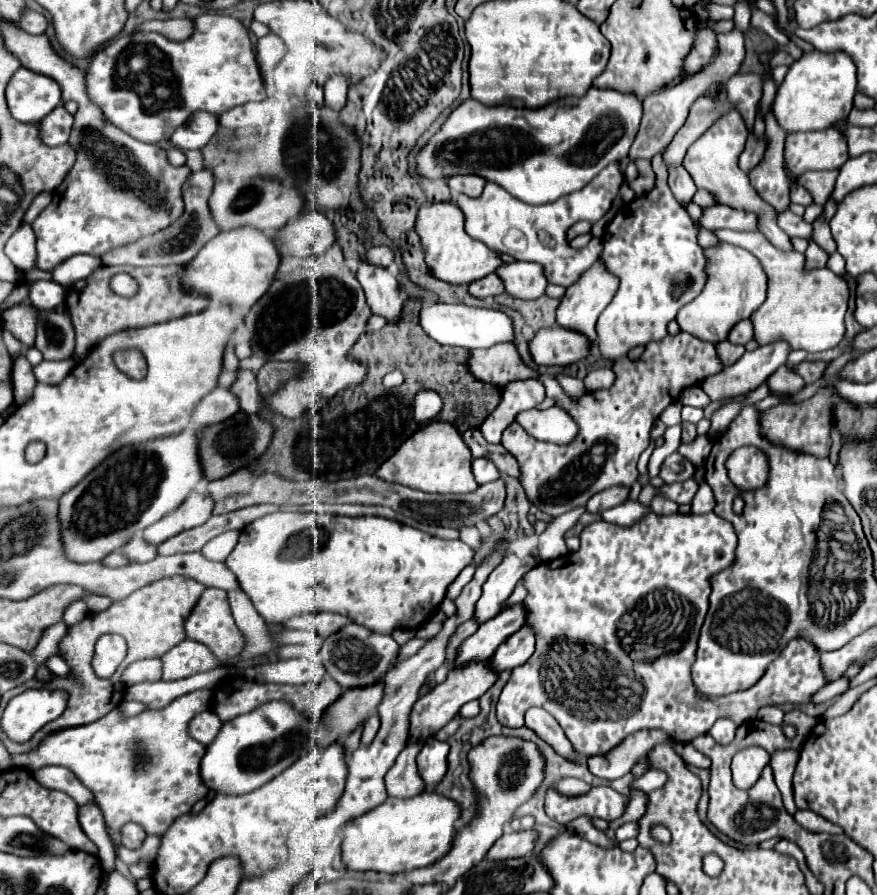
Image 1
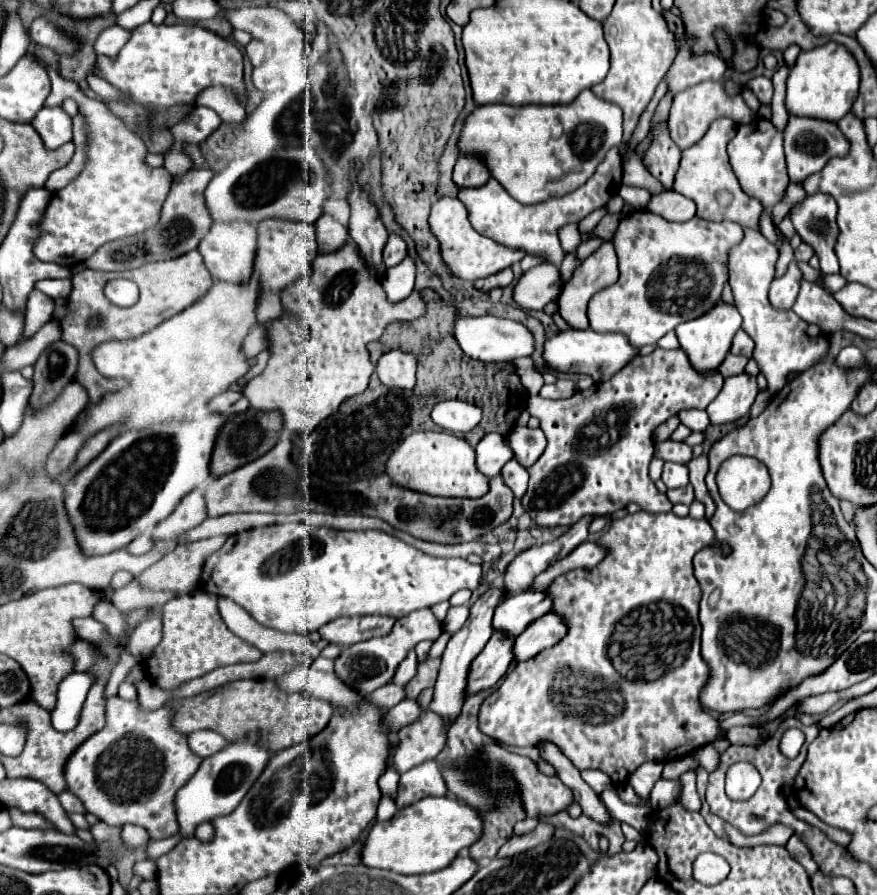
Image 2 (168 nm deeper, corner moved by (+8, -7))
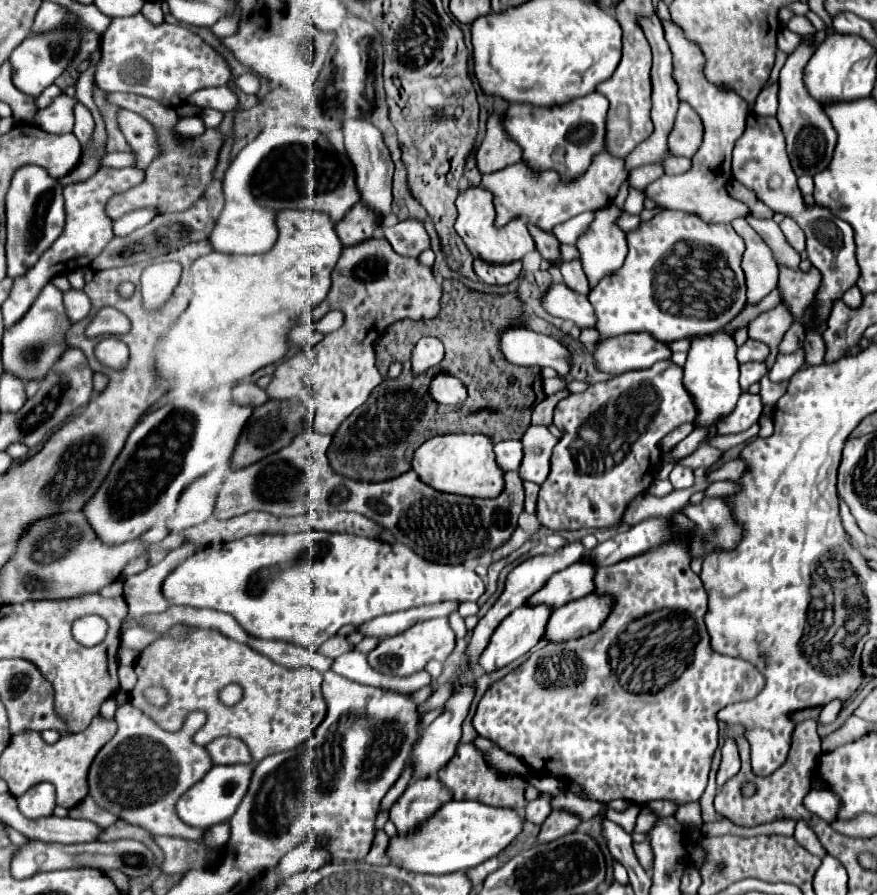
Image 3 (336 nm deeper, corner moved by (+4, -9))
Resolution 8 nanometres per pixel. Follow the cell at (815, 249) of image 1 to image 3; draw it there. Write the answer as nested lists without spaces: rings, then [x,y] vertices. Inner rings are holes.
[[[778,303],[774,309],[760,313],[750,325],[748,325],[748,335],[750,339],[762,341],[770,347],[770,355],[766,357],[766,367],[770,369],[774,365],[774,359],[778,355],[778,345],[780,339],[784,337],[784,333],[792,327],[794,317],[790,313],[790,309],[784,303]]]

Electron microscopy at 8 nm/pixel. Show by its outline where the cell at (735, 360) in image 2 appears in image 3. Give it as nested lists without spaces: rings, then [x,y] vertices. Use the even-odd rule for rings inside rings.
[[[742,363],[740,365],[740,387],[746,391],[752,383],[758,383],[766,375],[764,363]]]

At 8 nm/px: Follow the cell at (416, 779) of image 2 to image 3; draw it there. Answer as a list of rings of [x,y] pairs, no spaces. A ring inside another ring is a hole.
[[[434,775],[418,777],[392,805],[390,821],[396,825],[398,833],[408,833],[412,825],[418,825],[420,821],[424,821],[424,817],[430,817],[432,813],[436,813],[436,809],[450,799],[452,799],[452,793],[440,783],[438,777]]]

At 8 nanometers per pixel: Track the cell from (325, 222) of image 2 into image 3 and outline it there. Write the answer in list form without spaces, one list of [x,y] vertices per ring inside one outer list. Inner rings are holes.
[[[360,201],[336,223],[336,235],[344,247],[370,239],[378,229],[380,229],[380,221]]]

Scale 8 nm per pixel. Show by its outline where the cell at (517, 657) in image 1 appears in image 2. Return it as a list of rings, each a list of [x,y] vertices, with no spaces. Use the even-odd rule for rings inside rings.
[[[556,613],[542,615],[530,627],[526,627],[524,633],[518,635],[514,659],[526,661],[530,657],[536,657],[542,649],[554,647],[566,633],[568,633],[568,627],[564,625],[562,615],[556,615]]]

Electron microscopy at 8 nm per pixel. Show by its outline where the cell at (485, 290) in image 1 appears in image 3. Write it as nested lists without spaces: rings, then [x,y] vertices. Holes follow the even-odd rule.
[[[474,261],[474,273],[488,285],[510,285],[518,279],[520,269],[520,261],[514,261],[512,265],[484,265],[482,261]]]

